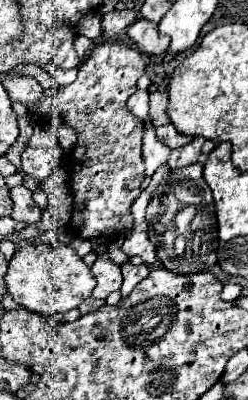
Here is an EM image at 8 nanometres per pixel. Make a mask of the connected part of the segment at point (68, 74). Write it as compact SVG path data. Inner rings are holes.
M52 62L47 63L47 65L45 65L45 70L50 74L50 76L52 77L54 82L57 83L58 85L71 84L77 78L78 68L63 69L63 71L61 71L61 73L65 73L65 79L63 79L63 75L61 75L61 79L59 79L59 81L57 81L57 79L55 79L55 77L53 77L53 75L51 75L51 71L49 71L49 69L47 69L47 67L49 67L49 65L54 65L54 64Z

